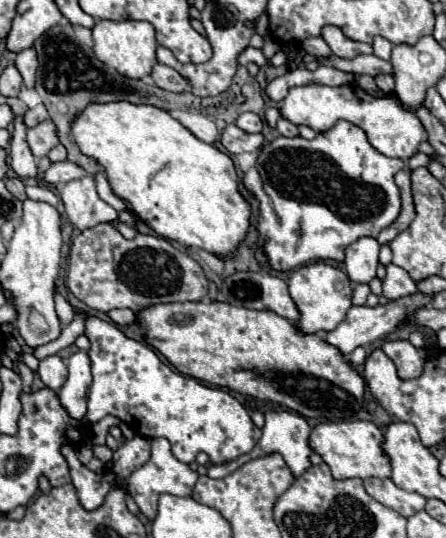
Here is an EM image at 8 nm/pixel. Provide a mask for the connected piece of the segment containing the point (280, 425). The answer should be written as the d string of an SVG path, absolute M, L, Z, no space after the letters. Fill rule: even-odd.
M267 411L267 413L265 413L263 435L261 435L261 439L257 441L257 445L255 445L249 453L245 453L245 455L237 457L235 461L231 461L229 465L223 465L223 469L233 469L233 471L235 471L235 469L239 469L243 463L247 463L247 461L251 461L251 459L257 459L257 457L263 457L263 455L269 455L269 453L281 453L283 459L285 459L285 463L287 463L289 469L293 471L293 475L299 477L299 475L301 475L303 471L307 471L307 467L311 465L311 463L309 463L309 455L311 455L313 451L311 451L311 447L309 447L309 443L307 443L309 433L311 433L311 427L309 427L309 423L305 421L305 417L301 417L301 415L293 413L293 411Z

